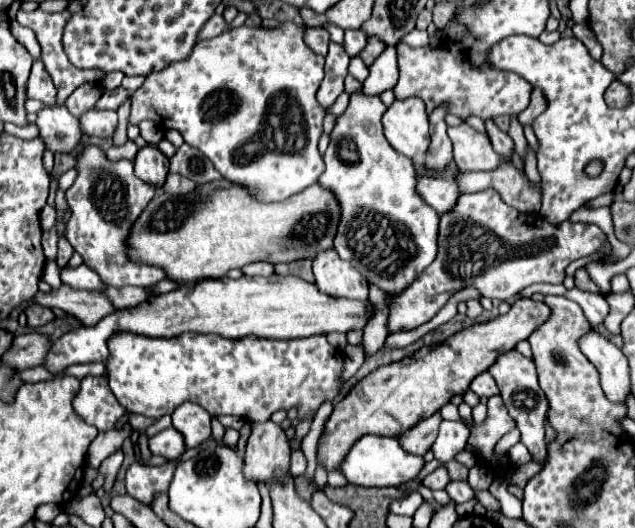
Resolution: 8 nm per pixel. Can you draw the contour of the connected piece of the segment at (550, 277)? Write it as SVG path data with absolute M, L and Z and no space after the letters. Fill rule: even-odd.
M491 190L461 194L459 204L447 216L441 216L439 254L435 262L393 300L387 334L409 332L429 322L457 290L467 286L477 288L485 298L507 302L531 284L561 284L565 268L573 260L589 258L597 252L601 252L603 264L613 262L611 244L595 224L573 224L567 220L555 226L539 214L517 212Z

